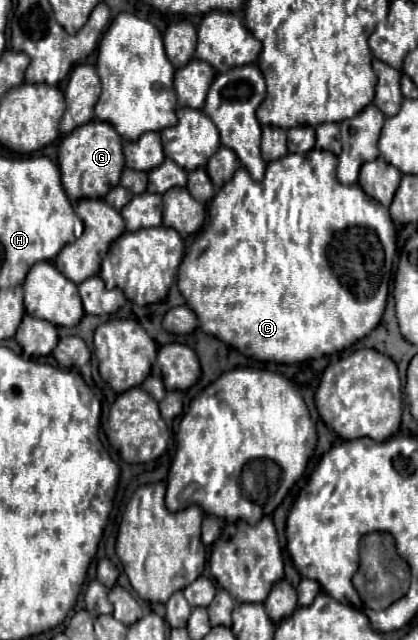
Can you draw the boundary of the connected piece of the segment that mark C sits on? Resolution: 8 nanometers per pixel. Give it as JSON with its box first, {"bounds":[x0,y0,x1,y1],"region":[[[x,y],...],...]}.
{"bounds":[177,150,396,364],"region":[[[310,150],[306,154],[286,154],[266,166],[266,174],[262,182],[254,182],[248,170],[240,168],[234,172],[234,178],[222,186],[211,201],[208,218],[204,229],[196,239],[180,264],[177,284],[186,304],[196,312],[200,328],[206,334],[216,336],[238,352],[252,356],[262,362],[278,362],[278,364],[296,364],[310,358],[322,358],[344,348],[350,348],[356,340],[364,338],[370,330],[374,330],[382,318],[388,298],[388,284],[392,276],[392,262],[396,256],[396,230],[388,208],[374,198],[366,196],[358,184],[342,186],[336,180],[336,156],[326,150]]]}

